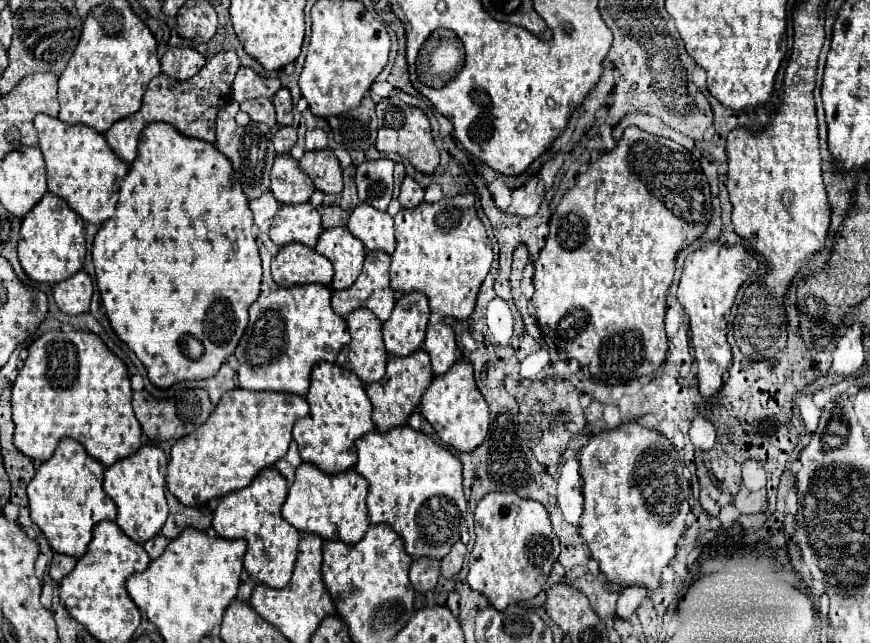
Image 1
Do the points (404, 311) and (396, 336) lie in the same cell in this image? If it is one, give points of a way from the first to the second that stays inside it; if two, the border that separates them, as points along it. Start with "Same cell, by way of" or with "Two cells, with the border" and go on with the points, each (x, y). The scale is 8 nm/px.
Same cell, by way of (394, 323)

